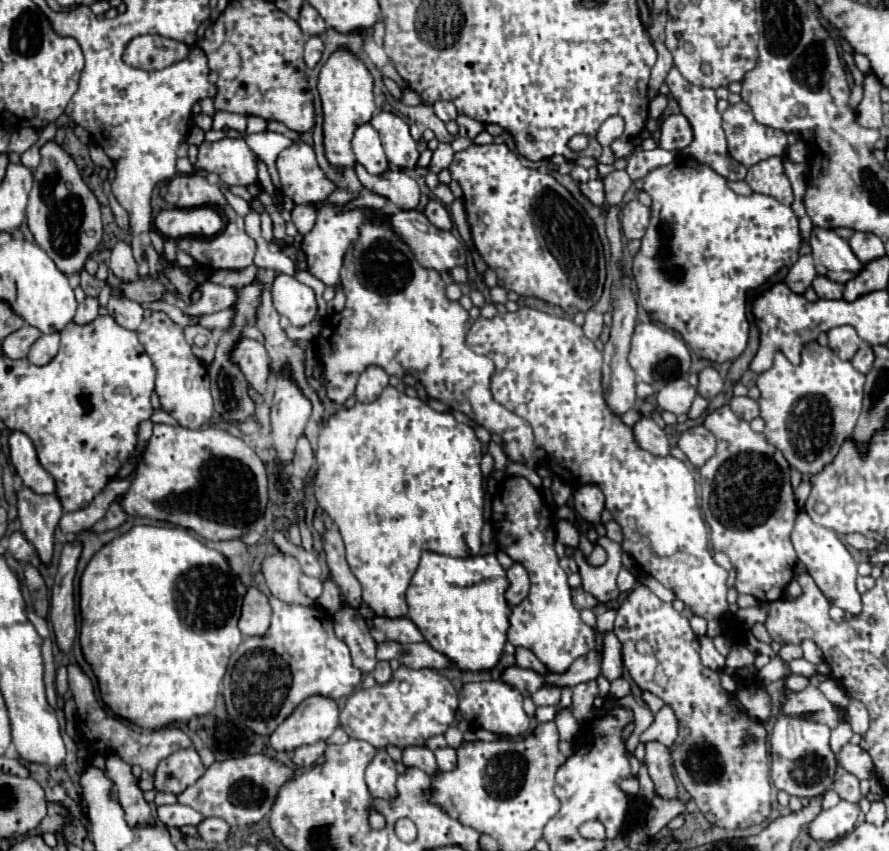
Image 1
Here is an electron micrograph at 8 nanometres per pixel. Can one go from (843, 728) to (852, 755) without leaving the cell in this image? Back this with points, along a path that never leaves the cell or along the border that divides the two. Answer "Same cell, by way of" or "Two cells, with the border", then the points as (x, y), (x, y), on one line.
Two cells, with the border (836, 754), (838, 754), (842, 750), (842, 747), (844, 747), (844, 745), (847, 745), (850, 742)

